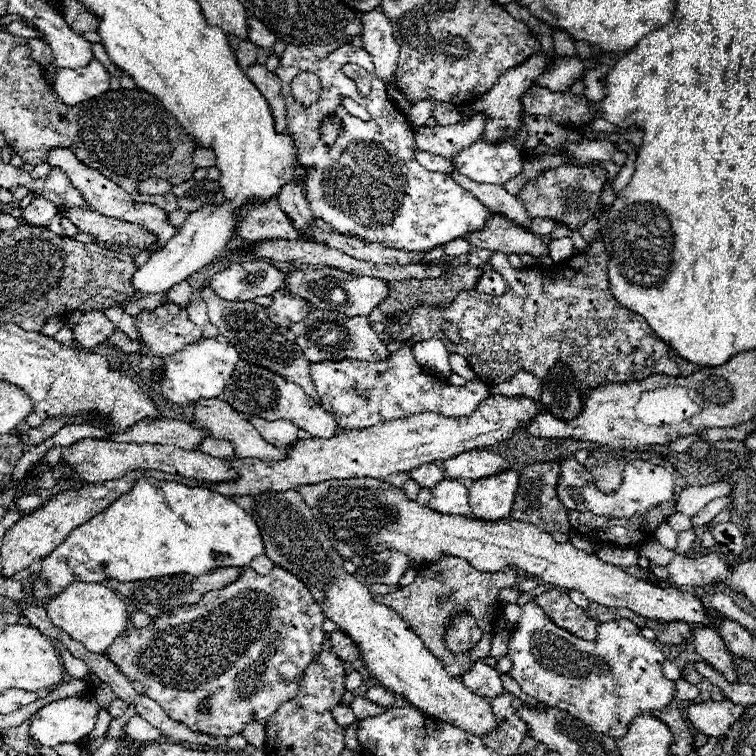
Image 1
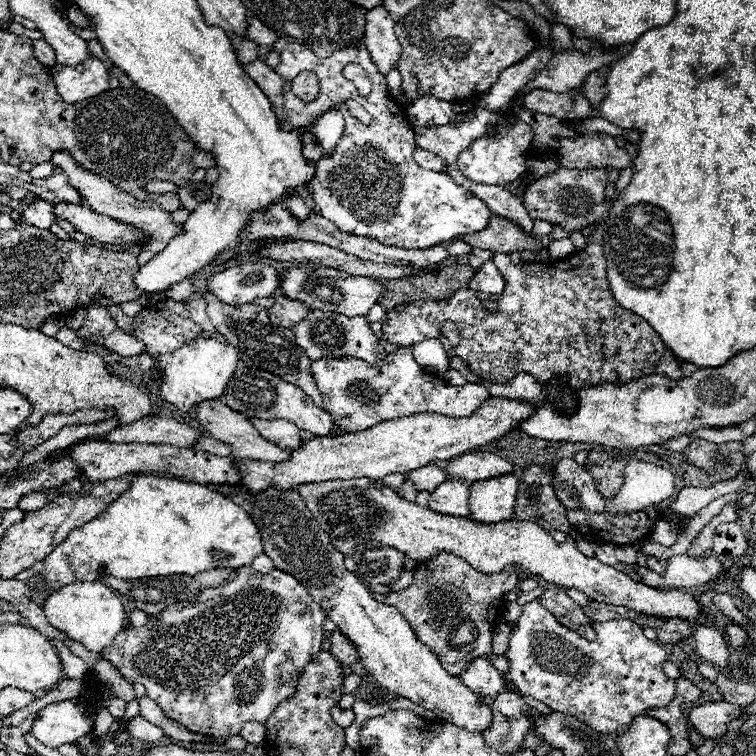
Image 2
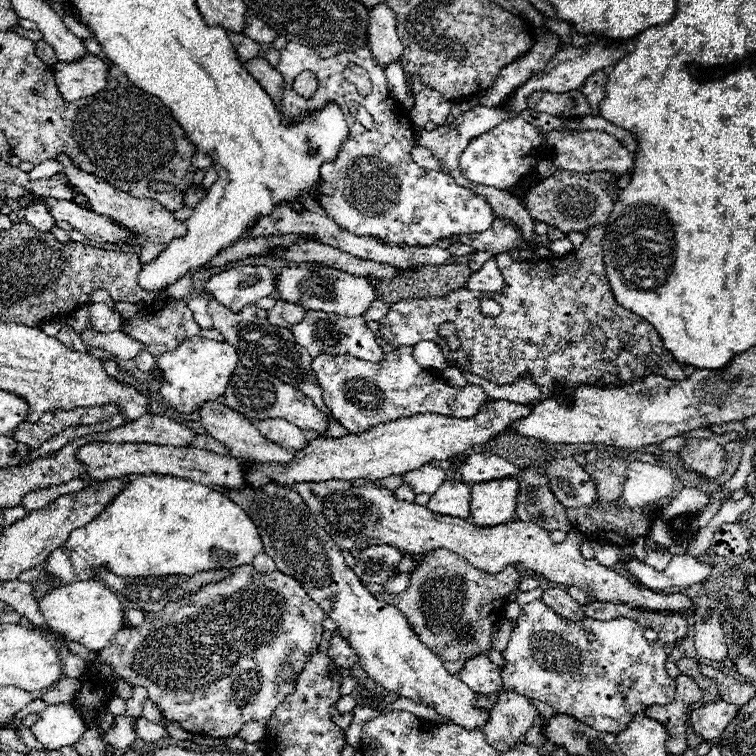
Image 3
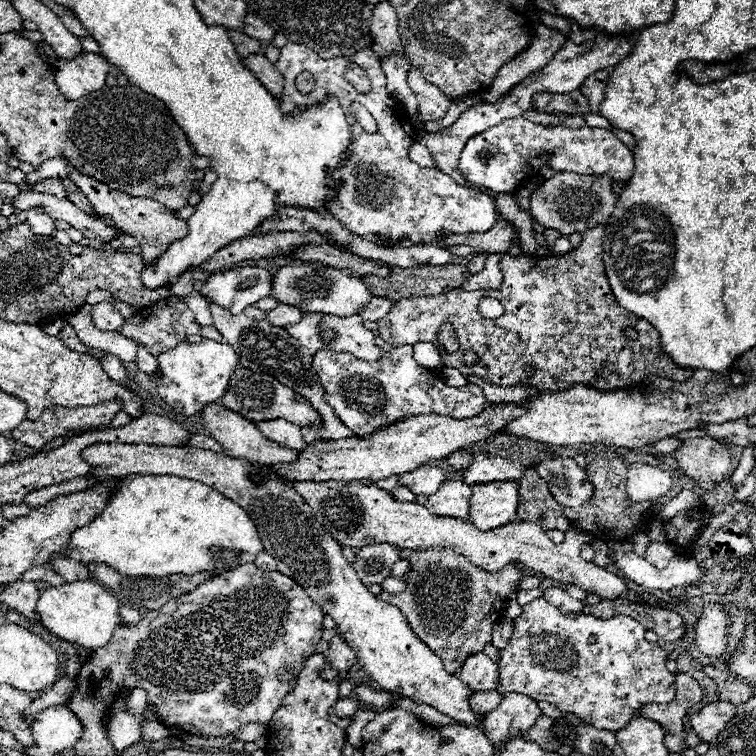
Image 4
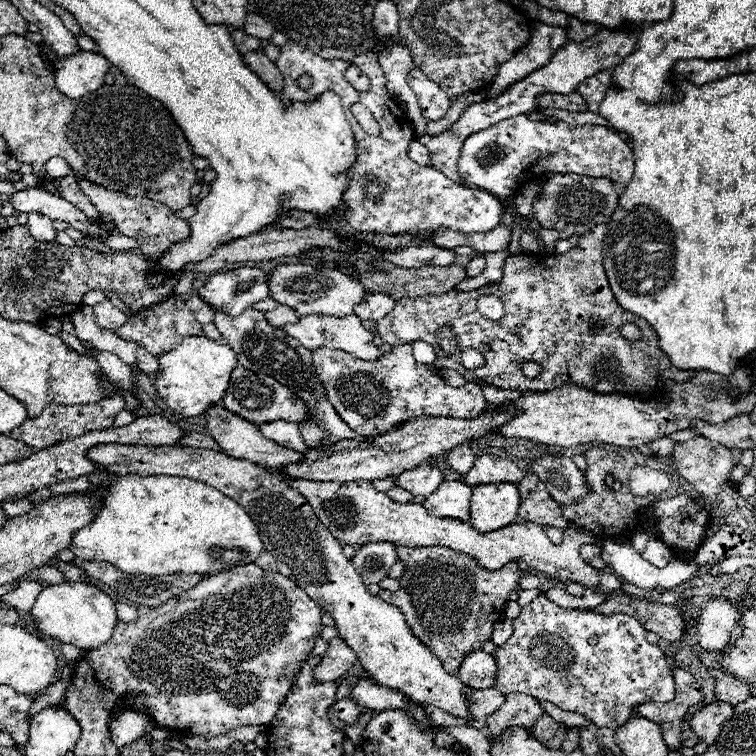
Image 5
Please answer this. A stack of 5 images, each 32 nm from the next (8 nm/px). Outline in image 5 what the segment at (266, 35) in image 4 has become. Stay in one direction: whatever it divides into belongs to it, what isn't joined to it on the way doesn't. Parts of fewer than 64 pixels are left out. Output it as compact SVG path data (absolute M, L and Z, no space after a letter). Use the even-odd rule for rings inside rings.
M252 12L246 16L246 22L244 22L242 30L244 30L246 34L250 34L250 36L260 38L260 40L270 40L272 34L276 32L274 26L270 26L266 20L262 20L262 16L252 14Z

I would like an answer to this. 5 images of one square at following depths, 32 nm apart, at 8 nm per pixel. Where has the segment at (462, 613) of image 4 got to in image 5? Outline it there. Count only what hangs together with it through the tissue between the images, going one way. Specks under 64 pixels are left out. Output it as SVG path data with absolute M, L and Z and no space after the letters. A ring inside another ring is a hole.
M398 546L398 560L408 566L400 578L402 590L384 590L378 596L402 610L414 636L418 636L422 644L442 660L444 668L456 676L466 654L482 650L482 644L490 640L492 626L502 618L502 608L508 602L510 592L518 588L522 572L514 560L500 570L486 570L470 556L446 546Z

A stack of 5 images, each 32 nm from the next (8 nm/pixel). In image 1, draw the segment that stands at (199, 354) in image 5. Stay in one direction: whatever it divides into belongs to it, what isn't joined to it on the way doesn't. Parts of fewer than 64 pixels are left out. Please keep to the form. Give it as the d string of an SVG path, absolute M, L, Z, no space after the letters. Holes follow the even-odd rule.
M198 340L196 344L186 346L186 350L176 352L174 356L164 356L164 380L162 394L180 406L188 406L200 398L216 398L224 392L226 380L232 376L240 354L230 344L220 344L216 340Z

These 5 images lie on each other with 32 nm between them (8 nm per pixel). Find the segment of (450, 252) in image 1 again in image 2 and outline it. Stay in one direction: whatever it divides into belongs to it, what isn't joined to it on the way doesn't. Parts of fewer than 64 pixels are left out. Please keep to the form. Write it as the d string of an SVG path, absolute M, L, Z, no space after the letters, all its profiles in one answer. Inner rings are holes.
M454 240L454 242L450 242L448 246L446 246L446 252L450 254L450 256L462 256L462 254L468 254L472 248L466 244L466 242L462 242L462 240Z

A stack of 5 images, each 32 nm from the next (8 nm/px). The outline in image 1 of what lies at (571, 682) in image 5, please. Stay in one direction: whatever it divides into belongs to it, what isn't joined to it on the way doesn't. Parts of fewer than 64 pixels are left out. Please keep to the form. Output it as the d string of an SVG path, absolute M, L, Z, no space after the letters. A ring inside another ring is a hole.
M528 602L522 608L524 612L508 644L508 656L514 664L514 668L508 674L520 684L520 688L526 694L536 698L538 702L546 702L560 710L566 710L572 716L584 720L592 730L606 734L614 740L626 734L628 724L638 714L650 714L672 702L674 682L664 678L662 674L662 662L666 660L664 652L656 646L656 642L640 636L640 628L636 624L628 620L604 622L598 626L596 640L588 642L552 624L550 618L542 612L542 608L538 608L534 602Z

